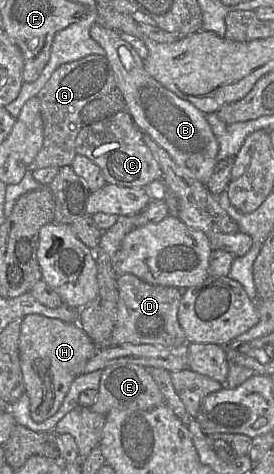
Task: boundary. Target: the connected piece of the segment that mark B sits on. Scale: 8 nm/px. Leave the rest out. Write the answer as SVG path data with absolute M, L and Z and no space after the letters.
M94 23L90 36L104 49L116 78L117 90L124 98L133 122L162 147L176 164L206 185L218 161L218 142L205 114L150 76L145 70L144 60L120 37L118 31Z

